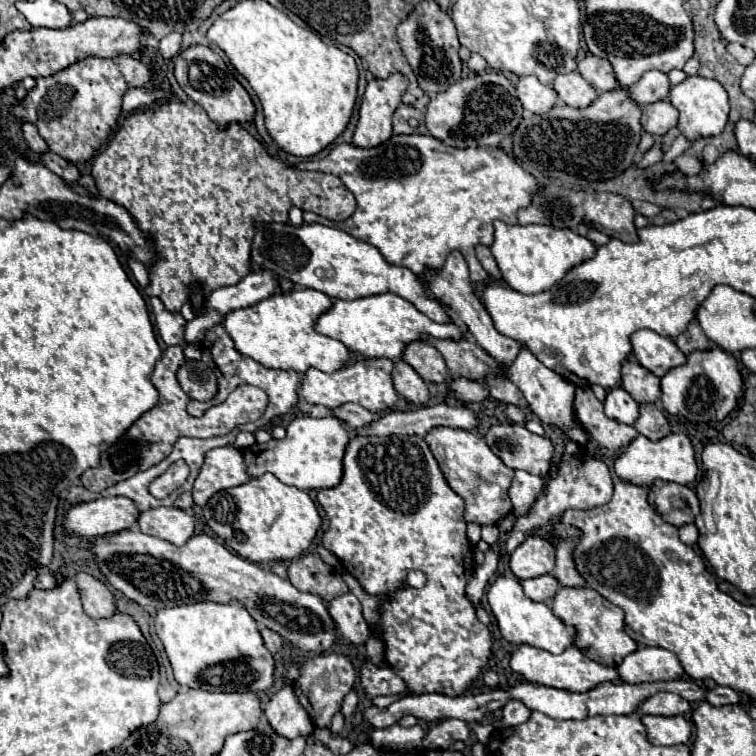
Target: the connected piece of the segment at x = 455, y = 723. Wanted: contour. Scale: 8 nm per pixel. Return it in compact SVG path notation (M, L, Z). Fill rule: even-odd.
M454 718L440 720L426 734L424 748L430 748L430 750L446 750L456 740L466 740L470 736L470 732L472 732L472 728L468 728L468 724L462 722L462 720L454 720Z

